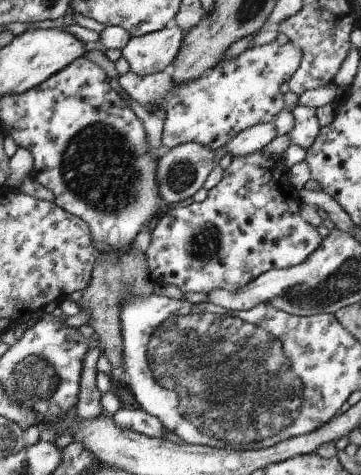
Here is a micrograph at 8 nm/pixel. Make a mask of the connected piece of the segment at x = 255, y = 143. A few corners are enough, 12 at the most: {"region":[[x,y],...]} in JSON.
{"region":[[265,122],[234,133],[233,157],[262,151],[278,134]]}

